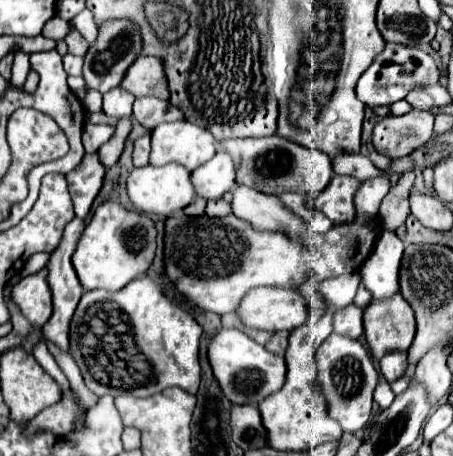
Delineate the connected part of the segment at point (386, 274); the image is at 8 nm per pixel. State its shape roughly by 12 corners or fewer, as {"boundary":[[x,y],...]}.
{"boundary":[[381,231],[361,281],[373,299],[399,291],[403,243]]}

